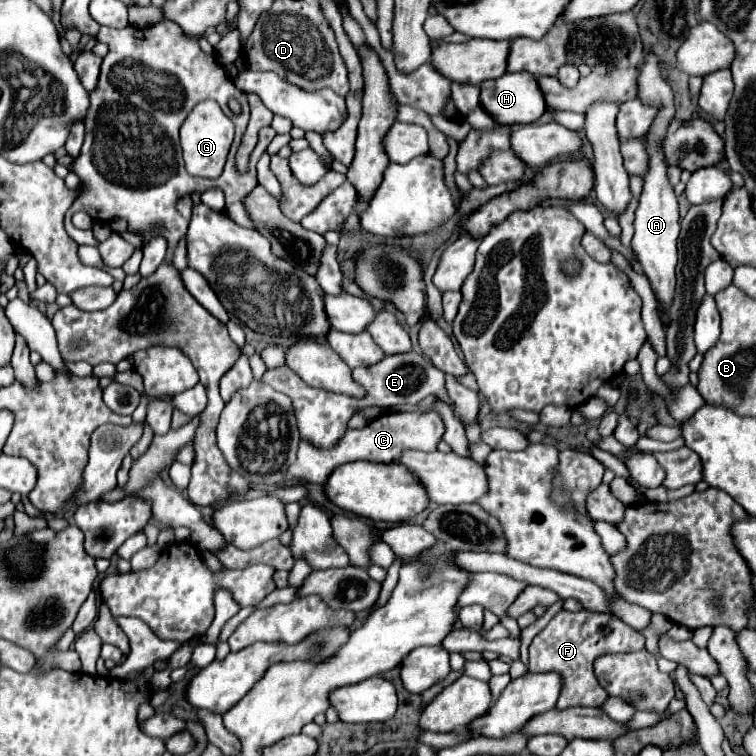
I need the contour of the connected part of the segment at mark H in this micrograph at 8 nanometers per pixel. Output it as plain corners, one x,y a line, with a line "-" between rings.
527,71
505,73
503,77
495,81
483,81
481,83
481,105
497,123
505,123
505,125
533,123
547,111
547,103
543,99
543,91
537,83
537,77
533,77

